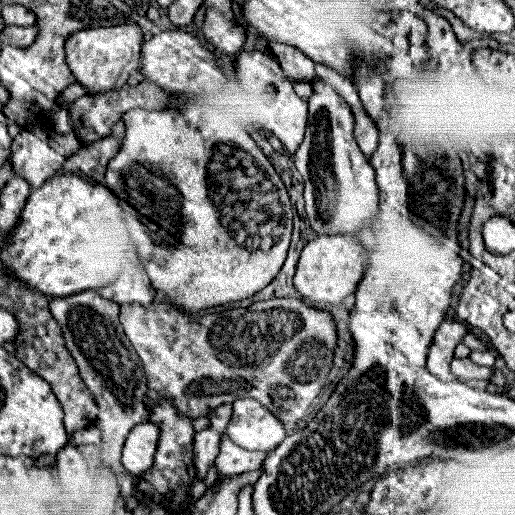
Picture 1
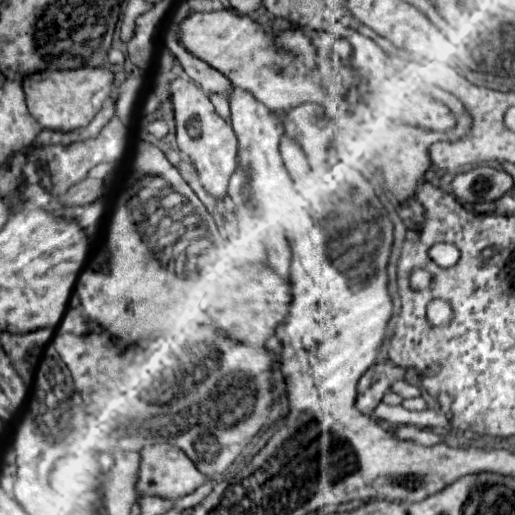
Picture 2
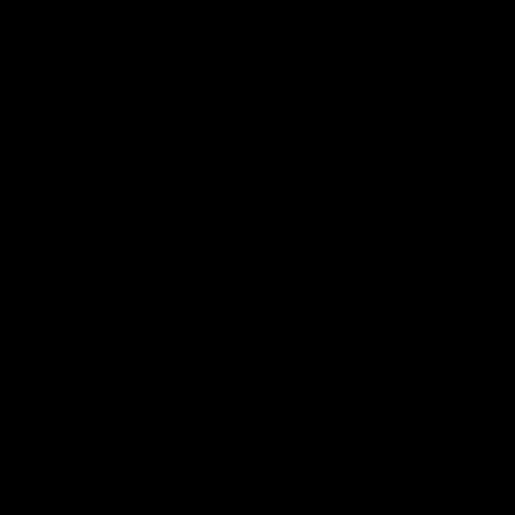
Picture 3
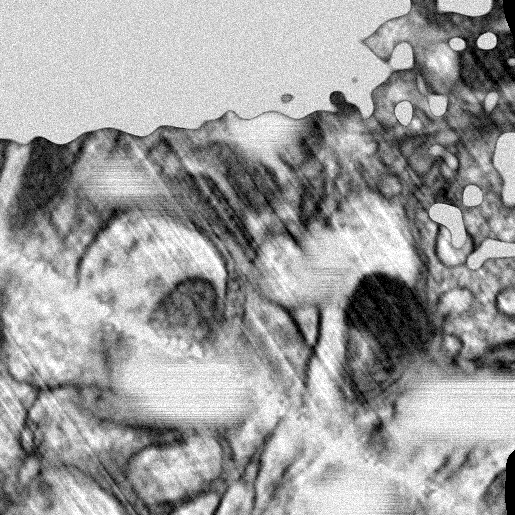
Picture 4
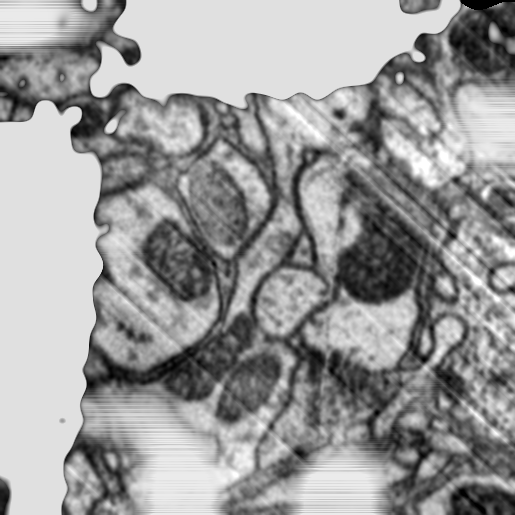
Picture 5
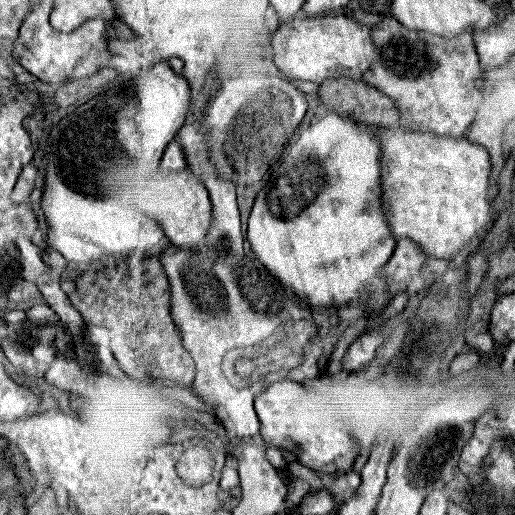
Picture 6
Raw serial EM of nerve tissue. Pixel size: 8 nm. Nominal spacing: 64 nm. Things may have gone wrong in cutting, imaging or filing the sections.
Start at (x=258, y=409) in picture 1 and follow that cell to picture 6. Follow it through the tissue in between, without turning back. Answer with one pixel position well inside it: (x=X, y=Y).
(x=307, y=423)

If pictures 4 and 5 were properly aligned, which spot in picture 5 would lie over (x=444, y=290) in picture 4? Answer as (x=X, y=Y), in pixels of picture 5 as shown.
(x=438, y=287)

